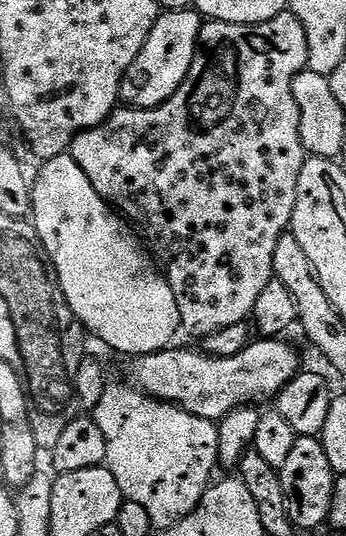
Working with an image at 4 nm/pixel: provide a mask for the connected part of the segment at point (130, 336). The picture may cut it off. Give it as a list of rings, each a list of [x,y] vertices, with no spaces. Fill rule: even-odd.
[[[68,154],[57,156],[51,160],[43,160],[40,167],[42,169],[39,170],[38,177],[33,177],[30,193],[32,223],[34,229],[40,234],[40,242],[48,250],[49,263],[54,269],[54,275],[58,277],[58,284],[62,288],[64,298],[68,302],[68,306],[72,306],[72,310],[82,323],[83,329],[89,335],[91,332],[96,339],[103,340],[112,351],[123,352],[124,355],[130,356],[129,358],[147,356],[153,352],[163,352],[164,349],[171,347],[175,343],[174,335],[182,328],[180,310],[176,306],[176,294],[172,294],[172,286],[167,282],[161,267],[148,251],[147,245],[140,239],[139,233],[121,215],[116,214],[115,209],[111,208],[104,198],[100,198],[100,194],[96,194],[96,186],[92,186],[92,182],[88,182],[88,174],[84,174],[84,170],[80,170],[78,163]]]

